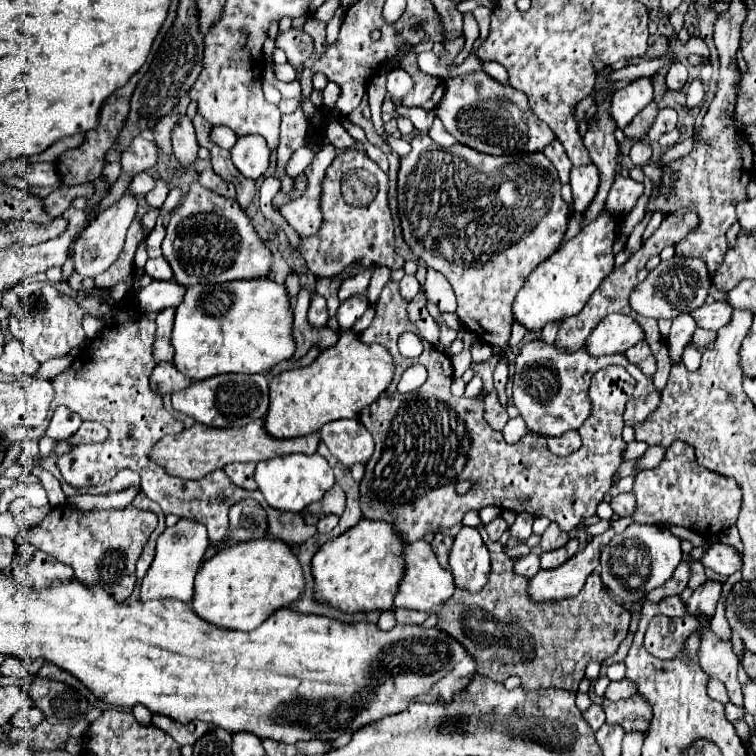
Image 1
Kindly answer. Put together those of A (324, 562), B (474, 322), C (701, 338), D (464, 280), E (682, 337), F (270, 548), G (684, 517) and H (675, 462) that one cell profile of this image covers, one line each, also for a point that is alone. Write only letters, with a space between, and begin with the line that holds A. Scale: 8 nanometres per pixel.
A
B D
C
E
F
G H

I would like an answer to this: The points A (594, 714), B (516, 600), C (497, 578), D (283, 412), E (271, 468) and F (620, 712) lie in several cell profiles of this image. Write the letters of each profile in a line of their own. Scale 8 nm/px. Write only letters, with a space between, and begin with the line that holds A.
A
B C
D
E
F

